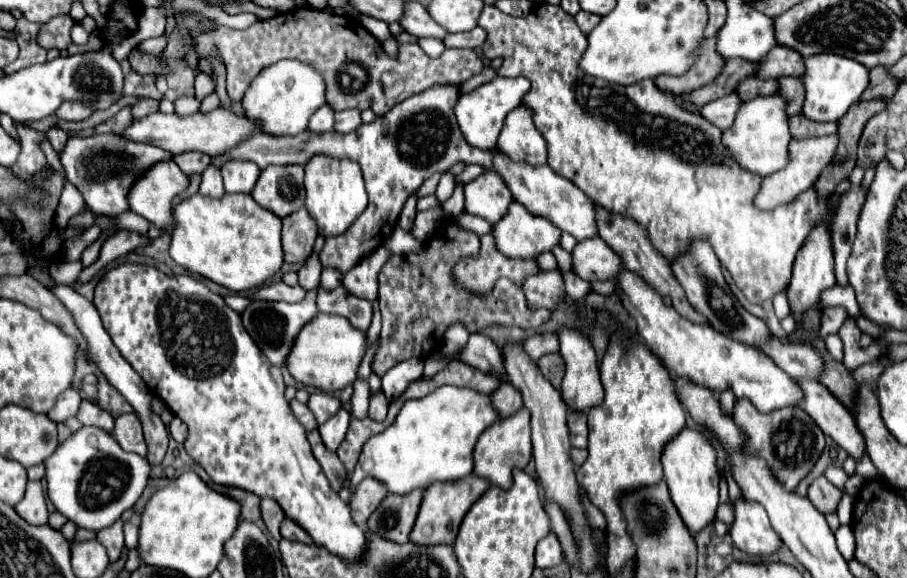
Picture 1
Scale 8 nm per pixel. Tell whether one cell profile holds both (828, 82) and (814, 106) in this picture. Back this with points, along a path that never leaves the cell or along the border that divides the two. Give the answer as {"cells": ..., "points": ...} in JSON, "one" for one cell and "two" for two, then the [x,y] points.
{"cells":"one","points":[[821,101]]}

